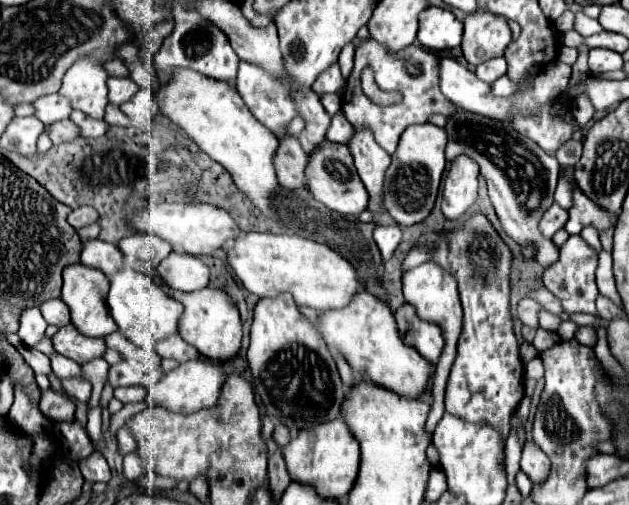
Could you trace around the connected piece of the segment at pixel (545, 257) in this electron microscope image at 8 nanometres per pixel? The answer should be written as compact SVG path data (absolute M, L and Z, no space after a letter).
M461 108L453 116L449 116L445 130L449 134L445 150L447 160L455 160L455 156L459 154L467 154L477 160L481 174L487 180L489 198L505 232L517 244L533 246L535 260L541 264L541 268L549 268L551 264L555 264L559 260L559 248L553 244L553 240L545 238L539 232L539 220L543 212L553 204L559 162L543 152L537 144L533 144L533 140L519 134L511 124L471 114Z

